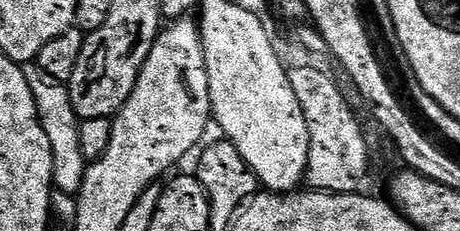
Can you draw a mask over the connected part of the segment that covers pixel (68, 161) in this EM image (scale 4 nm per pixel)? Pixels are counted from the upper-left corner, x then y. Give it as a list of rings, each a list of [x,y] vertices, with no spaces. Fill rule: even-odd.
[[[27,63],[22,66],[25,83],[29,83],[29,91],[33,91],[33,99],[37,103],[37,115],[45,136],[49,139],[53,151],[52,186],[63,193],[78,194],[81,183],[87,174],[88,161],[81,155],[79,123],[81,118],[75,113],[70,88],[64,82],[55,81],[45,71],[41,71],[38,63]]]

